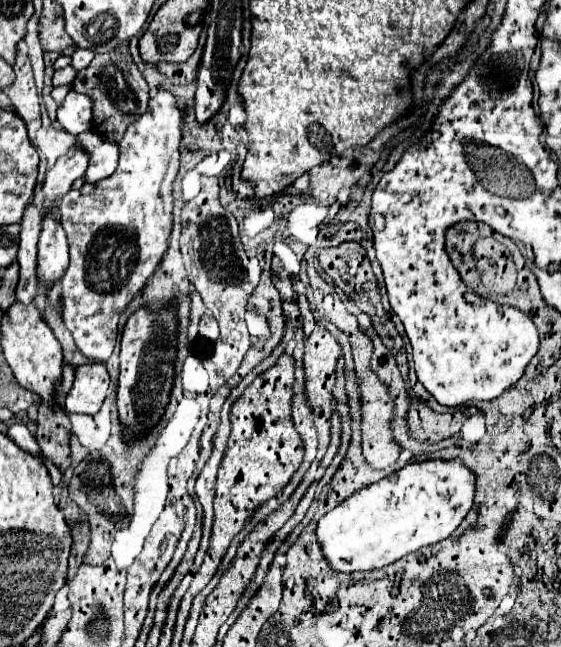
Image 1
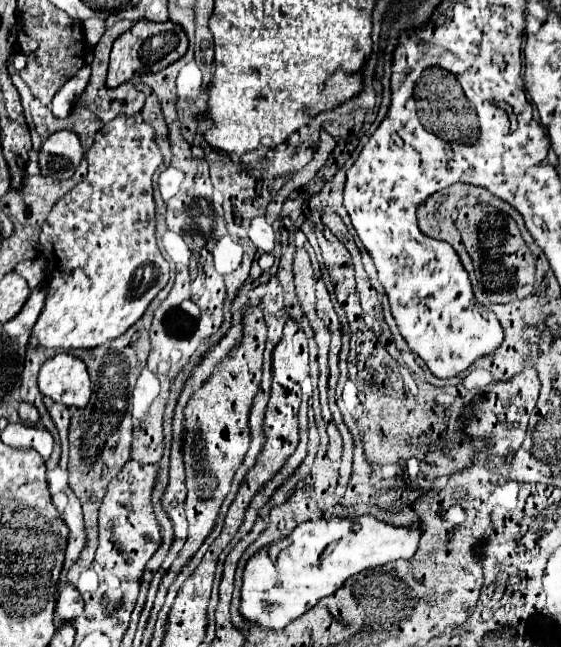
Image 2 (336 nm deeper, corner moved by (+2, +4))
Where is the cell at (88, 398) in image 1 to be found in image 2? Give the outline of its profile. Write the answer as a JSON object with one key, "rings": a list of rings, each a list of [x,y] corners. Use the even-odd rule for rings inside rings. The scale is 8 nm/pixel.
{"rings":[[[69,352],[49,358],[39,370],[39,390],[67,408],[85,408],[91,398],[91,380],[85,362]]]}

